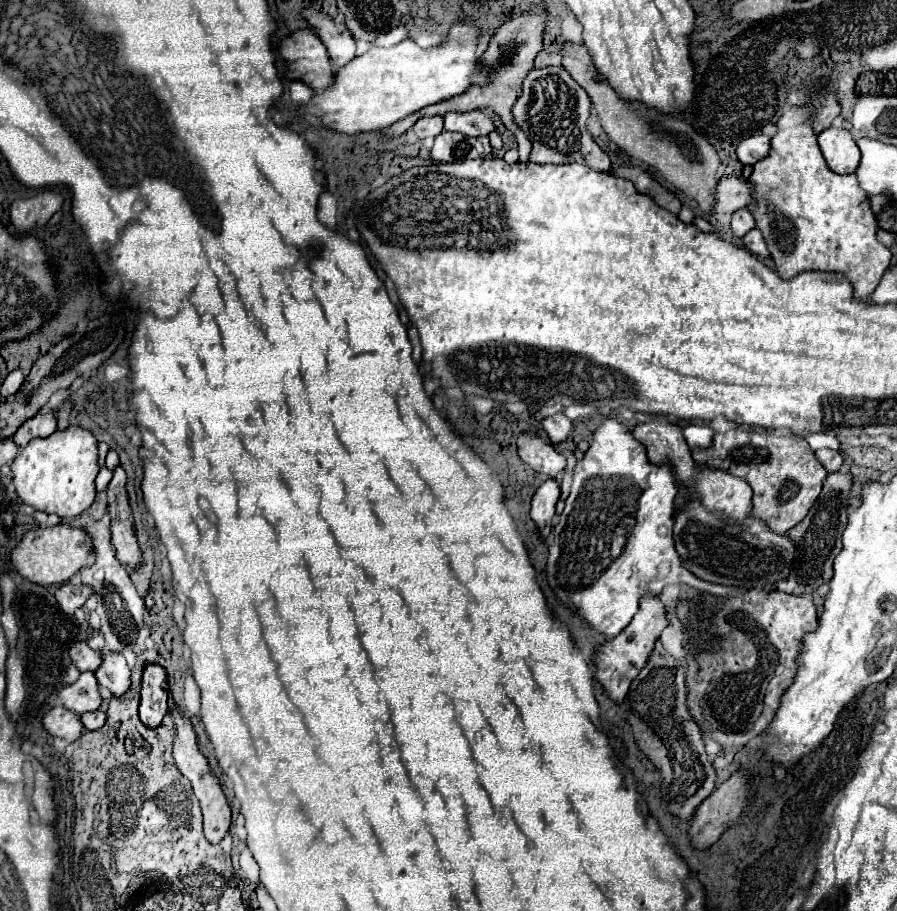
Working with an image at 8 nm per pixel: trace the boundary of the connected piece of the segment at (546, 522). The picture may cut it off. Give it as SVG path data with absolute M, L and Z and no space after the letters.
M546 478L546 482L536 490L532 498L532 510L530 516L538 524L540 534L546 536L552 526L552 516L556 514L556 502L560 498L560 486L556 480Z

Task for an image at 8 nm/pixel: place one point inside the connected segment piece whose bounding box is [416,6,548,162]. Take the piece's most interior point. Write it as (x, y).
(512, 49)

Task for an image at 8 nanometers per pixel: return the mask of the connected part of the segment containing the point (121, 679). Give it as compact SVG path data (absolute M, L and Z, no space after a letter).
M104 654L102 666L94 674L98 678L98 684L108 688L114 696L124 696L124 692L128 692L128 688L132 686L130 668L122 654Z

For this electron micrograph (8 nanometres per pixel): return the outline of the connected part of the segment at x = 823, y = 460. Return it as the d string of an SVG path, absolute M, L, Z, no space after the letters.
M820 448L814 452L816 458L820 460L820 464L828 470L828 472L836 472L840 470L840 464L842 464L842 456L838 454L838 450L828 450L828 448Z

